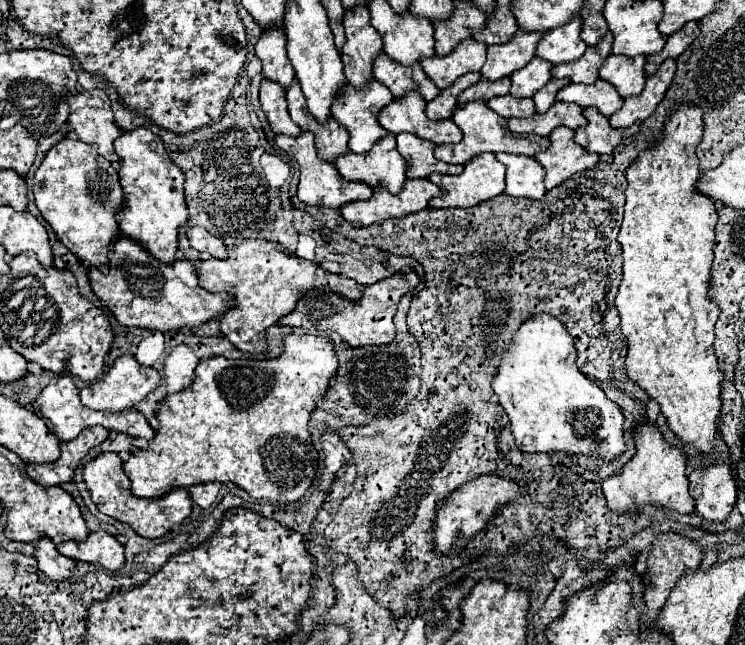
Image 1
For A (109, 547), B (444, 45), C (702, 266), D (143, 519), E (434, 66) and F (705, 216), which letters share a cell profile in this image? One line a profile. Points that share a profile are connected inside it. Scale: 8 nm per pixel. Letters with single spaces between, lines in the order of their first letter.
A
B
C F
D
E

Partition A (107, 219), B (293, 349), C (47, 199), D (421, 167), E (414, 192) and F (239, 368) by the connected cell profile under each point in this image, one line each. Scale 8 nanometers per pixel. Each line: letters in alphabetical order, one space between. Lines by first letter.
A C
B F
D
E

